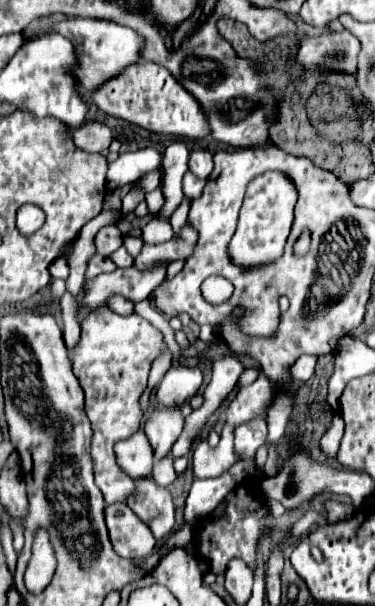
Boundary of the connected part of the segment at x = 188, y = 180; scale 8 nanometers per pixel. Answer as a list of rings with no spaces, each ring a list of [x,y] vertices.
[[[185,172],[185,176],[183,176],[183,192],[185,192],[185,196],[189,200],[199,198],[201,192],[203,192],[203,188],[205,188],[205,180],[203,178],[197,178],[195,174]]]

